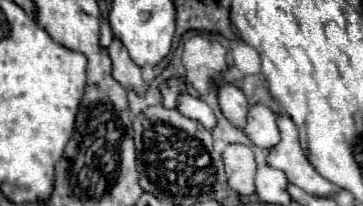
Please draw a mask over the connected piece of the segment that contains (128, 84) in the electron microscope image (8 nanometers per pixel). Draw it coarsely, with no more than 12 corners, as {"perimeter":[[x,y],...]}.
{"perimeter":[[113,38],[107,48],[113,60],[113,78],[125,88],[143,96],[149,84],[141,78],[123,48]]}

